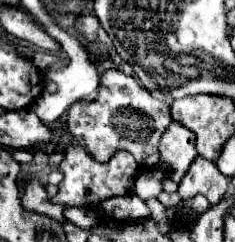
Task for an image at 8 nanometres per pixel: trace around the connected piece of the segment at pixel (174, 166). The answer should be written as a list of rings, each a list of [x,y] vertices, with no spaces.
[[[170,123],[168,131],[164,131],[160,139],[162,169],[168,173],[172,181],[180,183],[194,157],[196,157],[196,135],[192,135],[188,127],[180,127],[180,123]]]

